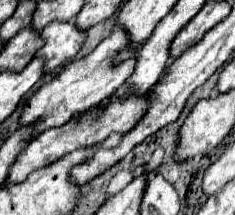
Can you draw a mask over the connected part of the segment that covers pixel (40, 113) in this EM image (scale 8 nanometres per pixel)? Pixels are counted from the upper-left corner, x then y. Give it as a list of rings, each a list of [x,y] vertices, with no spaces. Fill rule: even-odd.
[[[117,29],[107,39],[103,39],[95,51],[91,51],[89,55],[85,55],[77,61],[67,63],[63,67],[63,71],[53,81],[41,85],[41,89],[37,89],[25,101],[25,107],[23,107],[21,117],[19,117],[19,125],[31,125],[33,127],[31,137],[35,137],[37,133],[43,133],[45,129],[61,127],[61,125],[69,123],[71,119],[77,119],[81,113],[95,109],[101,103],[101,99],[109,97],[133,73],[133,61],[135,59],[127,59],[119,65],[113,65],[113,57],[123,47],[127,47],[127,33]]]

